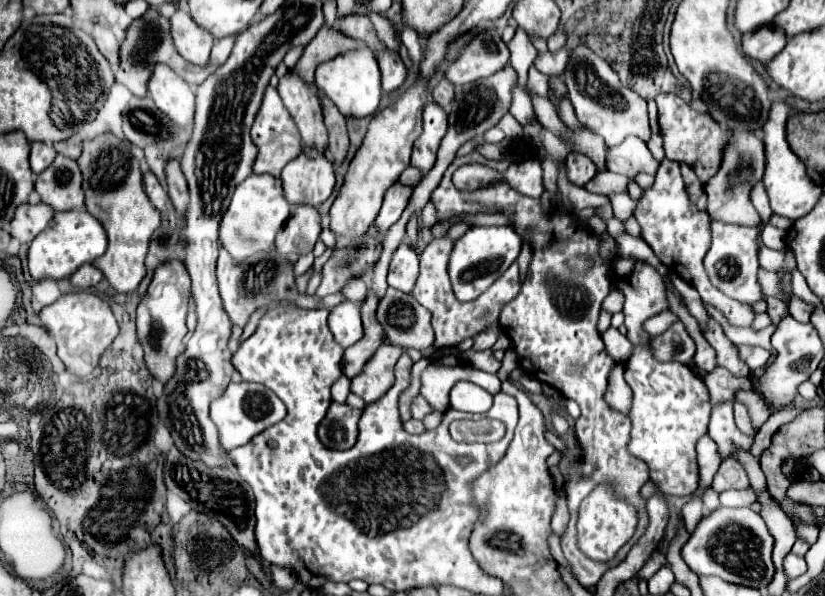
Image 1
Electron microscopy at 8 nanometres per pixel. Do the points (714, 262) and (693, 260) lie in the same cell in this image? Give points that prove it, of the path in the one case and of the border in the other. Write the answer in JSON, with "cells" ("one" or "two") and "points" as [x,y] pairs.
{"cells":"two","points":[[712,219],[710,221],[712,240],[703,260],[704,271],[707,273],[712,287],[717,288],[717,290],[720,290],[729,298],[751,305]]}

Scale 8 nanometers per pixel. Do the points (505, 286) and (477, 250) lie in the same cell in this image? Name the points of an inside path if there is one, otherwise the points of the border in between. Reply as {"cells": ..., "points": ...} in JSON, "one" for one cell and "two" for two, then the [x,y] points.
{"cells":"two","points":[[454,242],[447,270],[453,292],[457,300],[461,302],[470,302],[478,299],[517,261]]}

